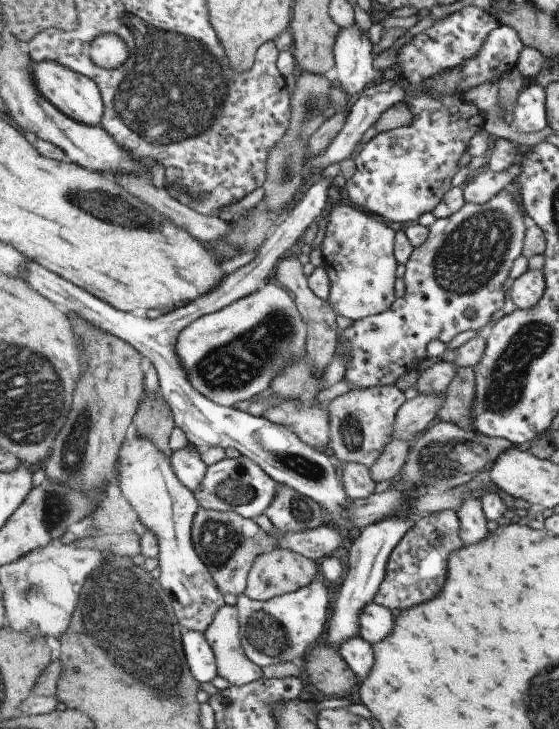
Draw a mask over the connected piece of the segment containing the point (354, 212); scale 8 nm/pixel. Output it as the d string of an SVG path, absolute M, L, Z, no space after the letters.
M351 203L334 206L326 216L327 224L321 251L324 259L323 266L328 270L331 278L331 293L328 301L339 316L345 316L352 321L385 312L397 300L395 284L397 284L397 277L402 273L402 267L395 256L397 228L373 216L375 214L363 212L361 208Z

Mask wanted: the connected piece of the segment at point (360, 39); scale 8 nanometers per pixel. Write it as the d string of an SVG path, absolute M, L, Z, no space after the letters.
M356 24L349 26L349 28L343 28L340 32L340 36L336 42L336 61L333 68L333 76L335 80L335 86L345 92L347 96L351 96L350 103L354 101L355 94L363 92L364 89L371 85L375 85L377 82L381 82L384 76L384 70L379 70L373 66L373 52L375 52L375 46L369 40L368 30L359 30Z

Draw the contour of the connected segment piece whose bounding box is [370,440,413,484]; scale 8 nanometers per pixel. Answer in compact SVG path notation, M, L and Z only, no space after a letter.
M392 440L381 456L377 458L375 465L371 466L373 480L380 483L384 480L397 480L400 471L404 468L407 458L409 458L410 447L413 441Z

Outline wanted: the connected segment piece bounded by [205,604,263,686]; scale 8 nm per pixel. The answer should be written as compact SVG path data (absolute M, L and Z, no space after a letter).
M237 604L219 608L205 636L215 652L218 674L231 685L246 685L263 678L263 668L243 648Z

